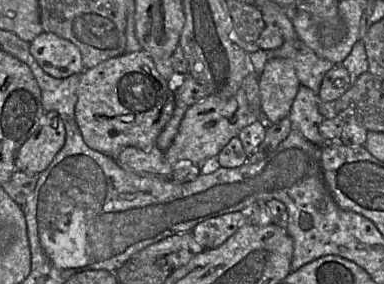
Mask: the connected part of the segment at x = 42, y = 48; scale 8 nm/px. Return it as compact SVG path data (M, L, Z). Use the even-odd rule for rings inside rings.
M52 32L38 35L30 42L29 52L45 73L57 79L85 70L78 47Z

